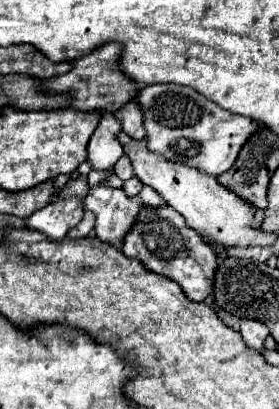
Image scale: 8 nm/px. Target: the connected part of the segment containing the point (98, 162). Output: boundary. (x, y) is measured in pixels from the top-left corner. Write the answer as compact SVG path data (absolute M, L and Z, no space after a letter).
M103 113L99 127L95 129L89 147L87 147L87 161L91 163L91 167L95 171L105 171L109 173L101 183L109 185L109 187L123 187L123 181L113 173L113 165L117 163L117 159L123 155L123 147L117 139L121 127L115 121L115 117L111 113Z

